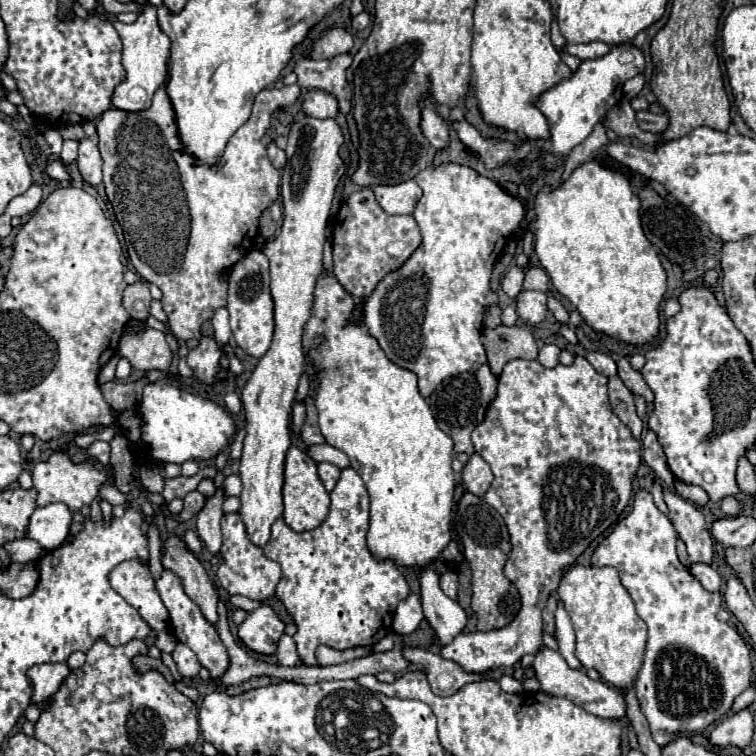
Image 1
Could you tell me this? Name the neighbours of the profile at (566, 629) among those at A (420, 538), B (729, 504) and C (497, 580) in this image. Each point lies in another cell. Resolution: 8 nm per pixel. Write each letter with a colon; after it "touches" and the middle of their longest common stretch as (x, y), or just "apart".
A: apart
B: apart
C: apart

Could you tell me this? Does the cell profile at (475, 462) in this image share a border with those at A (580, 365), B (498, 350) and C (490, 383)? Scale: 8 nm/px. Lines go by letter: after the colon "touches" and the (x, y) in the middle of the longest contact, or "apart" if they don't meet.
A: touches (490, 470)
B: apart
C: apart

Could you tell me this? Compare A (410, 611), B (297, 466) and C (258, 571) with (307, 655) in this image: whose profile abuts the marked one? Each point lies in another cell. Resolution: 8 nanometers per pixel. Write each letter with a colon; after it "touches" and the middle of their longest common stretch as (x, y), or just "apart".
A: touches (395, 609)
B: touches (309, 529)
C: touches (278, 565)

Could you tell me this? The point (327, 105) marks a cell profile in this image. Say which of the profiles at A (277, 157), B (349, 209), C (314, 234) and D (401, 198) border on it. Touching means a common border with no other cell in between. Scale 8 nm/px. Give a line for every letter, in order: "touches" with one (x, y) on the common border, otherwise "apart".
A: apart
B: apart
C: touches (317, 117)
D: apart

